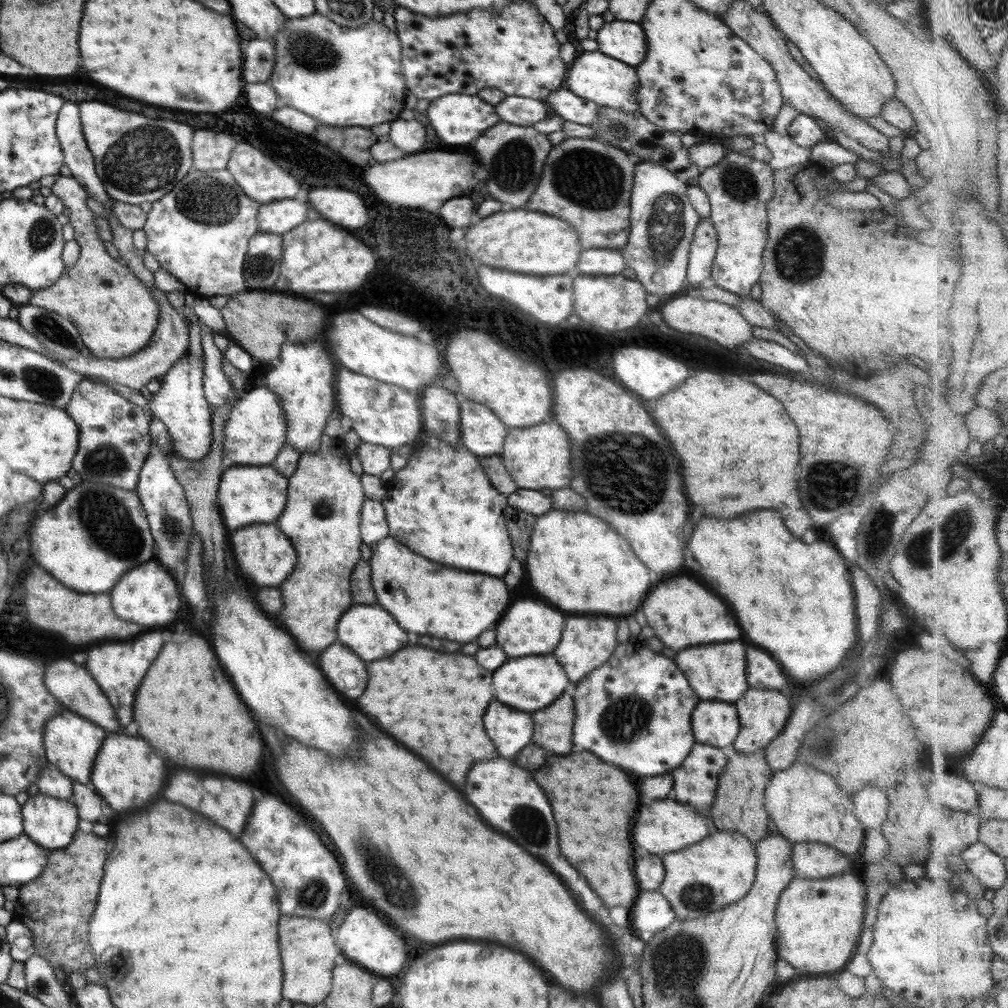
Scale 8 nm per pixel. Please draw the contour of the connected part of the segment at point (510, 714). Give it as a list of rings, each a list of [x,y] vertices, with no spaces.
[[[495,700],[487,706],[483,726],[497,748],[497,754],[508,761],[513,760],[515,754],[531,742],[533,723],[530,713],[511,710]]]

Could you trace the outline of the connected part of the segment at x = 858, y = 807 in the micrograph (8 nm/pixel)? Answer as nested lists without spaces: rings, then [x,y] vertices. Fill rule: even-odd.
[[[863,786],[859,792],[853,794],[853,814],[857,817],[859,824],[864,830],[879,828],[886,819],[889,802],[884,790]]]

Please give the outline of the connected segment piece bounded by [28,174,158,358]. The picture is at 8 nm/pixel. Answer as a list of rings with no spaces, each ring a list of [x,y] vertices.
[[[57,175],[50,186],[51,192],[59,198],[65,208],[69,208],[69,224],[73,228],[73,240],[79,247],[76,263],[69,269],[64,270],[59,278],[44,289],[32,291],[28,305],[35,308],[49,310],[63,318],[67,318],[79,332],[83,344],[91,350],[97,358],[129,358],[133,353],[148,345],[153,331],[157,328],[158,312],[157,303],[153,300],[150,290],[125,266],[115,261],[103,246],[97,236],[94,220],[95,214],[87,207],[88,192],[75,179],[69,176]]]

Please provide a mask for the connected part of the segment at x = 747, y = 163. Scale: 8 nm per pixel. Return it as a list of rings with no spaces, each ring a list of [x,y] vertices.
[[[725,151],[723,158],[713,164],[711,168],[705,168],[697,176],[698,187],[707,195],[710,204],[710,219],[712,226],[717,231],[717,246],[710,270],[710,285],[717,286],[732,292],[739,297],[749,295],[752,284],[757,282],[761,270],[763,270],[762,250],[766,241],[767,217],[766,204],[773,194],[772,170],[763,162],[754,160],[735,151]]]

